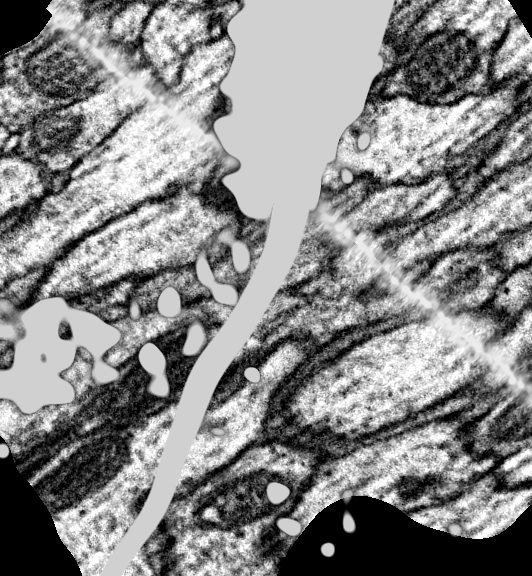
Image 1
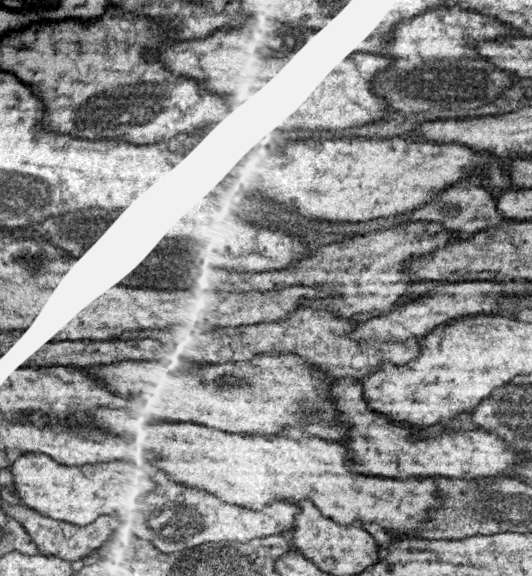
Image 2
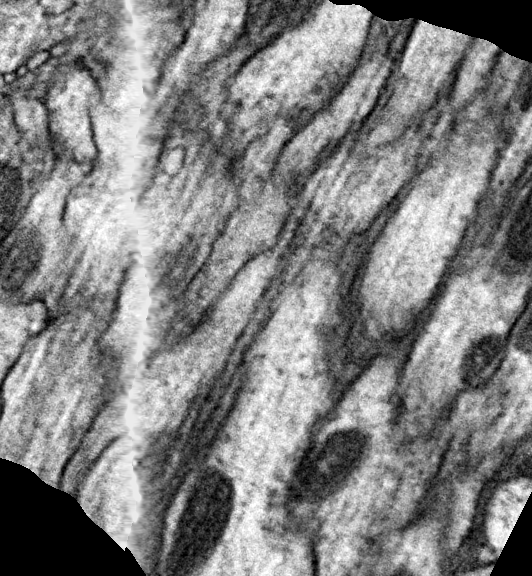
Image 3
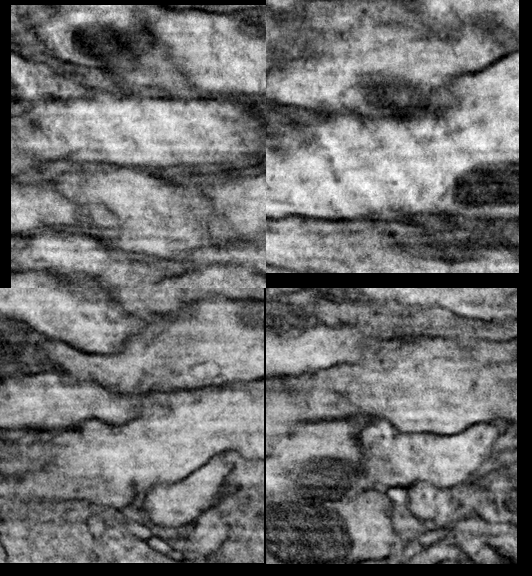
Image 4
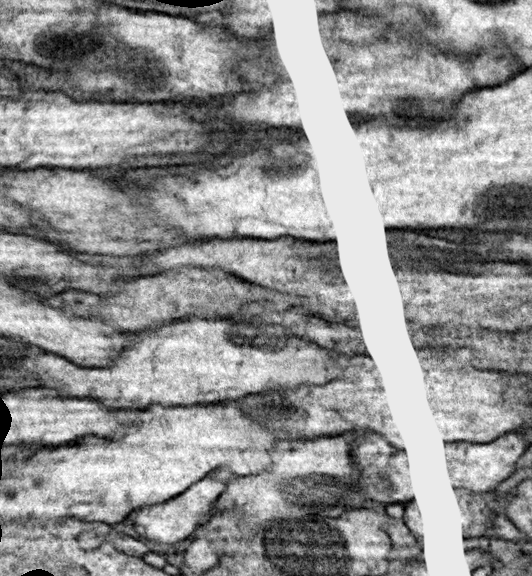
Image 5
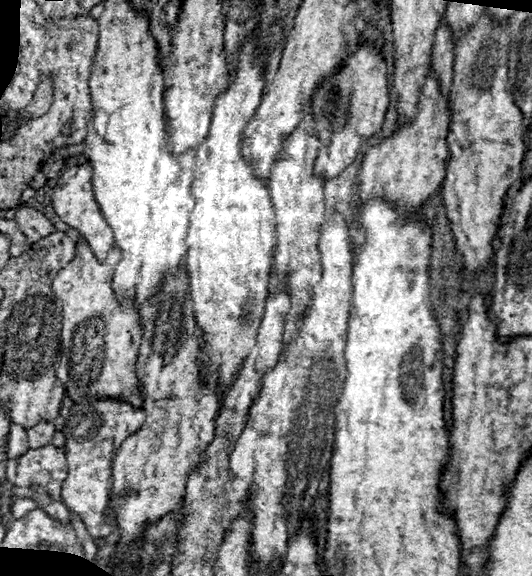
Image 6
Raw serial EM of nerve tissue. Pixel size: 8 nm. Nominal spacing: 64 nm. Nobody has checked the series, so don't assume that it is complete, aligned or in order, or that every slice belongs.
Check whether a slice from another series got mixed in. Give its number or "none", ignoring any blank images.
none

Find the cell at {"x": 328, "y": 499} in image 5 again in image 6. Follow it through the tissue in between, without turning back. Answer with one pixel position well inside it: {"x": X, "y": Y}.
{"x": 99, "y": 341}

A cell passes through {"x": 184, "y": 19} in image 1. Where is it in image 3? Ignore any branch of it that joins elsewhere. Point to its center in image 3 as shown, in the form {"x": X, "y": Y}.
{"x": 70, "y": 100}

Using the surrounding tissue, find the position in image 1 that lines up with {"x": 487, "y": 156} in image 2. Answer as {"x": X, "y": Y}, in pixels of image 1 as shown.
{"x": 531, "y": 303}

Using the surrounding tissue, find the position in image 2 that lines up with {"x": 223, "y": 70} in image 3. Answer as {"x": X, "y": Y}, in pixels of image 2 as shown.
{"x": 435, "y": 430}

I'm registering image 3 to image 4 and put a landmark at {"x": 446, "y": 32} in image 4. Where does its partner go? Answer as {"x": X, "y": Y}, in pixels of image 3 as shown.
{"x": 364, "y": 535}

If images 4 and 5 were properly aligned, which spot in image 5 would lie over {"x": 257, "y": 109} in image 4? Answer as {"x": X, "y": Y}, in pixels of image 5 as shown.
{"x": 224, "y": 110}

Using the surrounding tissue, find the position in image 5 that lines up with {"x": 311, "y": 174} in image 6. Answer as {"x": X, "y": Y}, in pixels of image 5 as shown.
{"x": 101, "y": 294}

